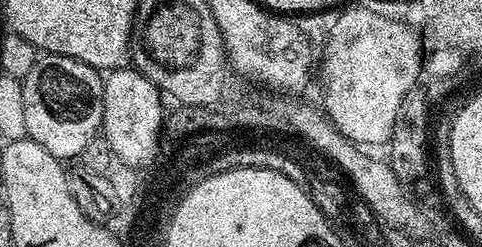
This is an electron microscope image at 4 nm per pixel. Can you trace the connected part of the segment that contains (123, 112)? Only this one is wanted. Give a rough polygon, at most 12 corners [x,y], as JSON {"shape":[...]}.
{"shape":[[133,69],[102,85],[102,135],[146,159],[158,128],[158,86]]}

